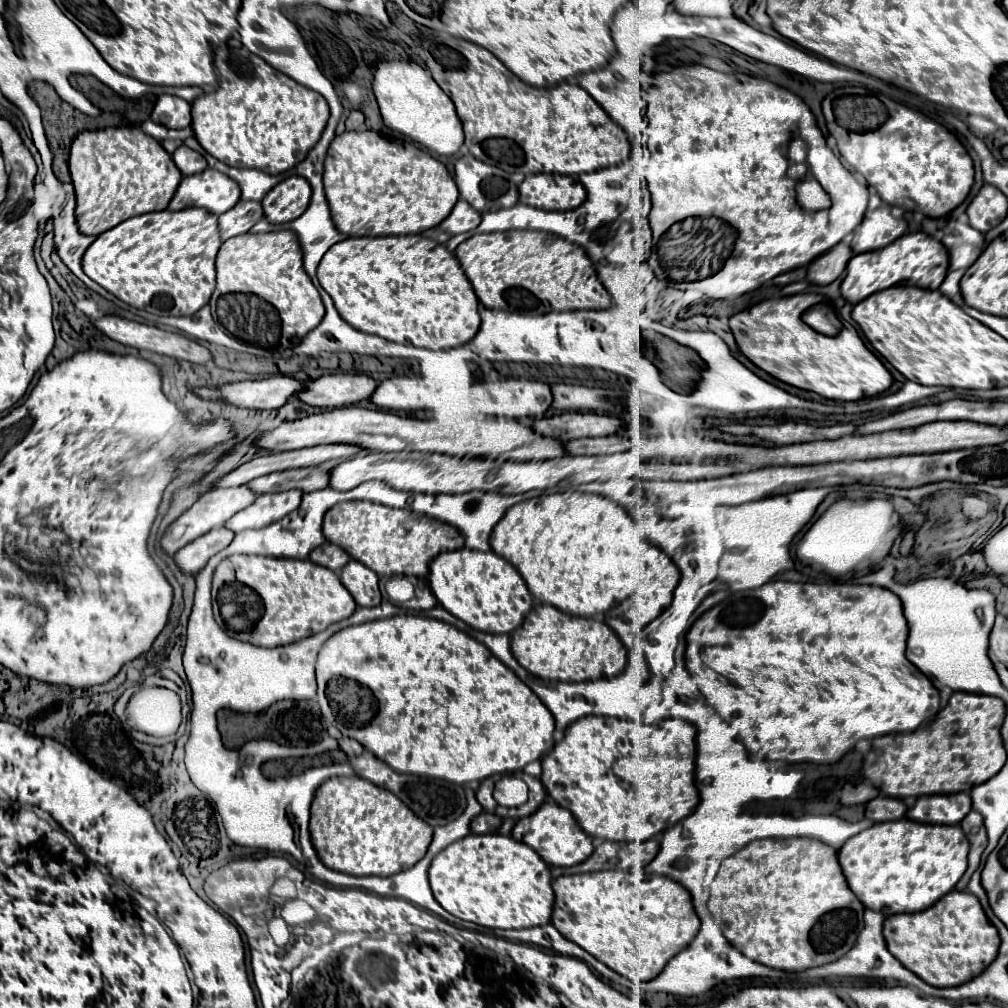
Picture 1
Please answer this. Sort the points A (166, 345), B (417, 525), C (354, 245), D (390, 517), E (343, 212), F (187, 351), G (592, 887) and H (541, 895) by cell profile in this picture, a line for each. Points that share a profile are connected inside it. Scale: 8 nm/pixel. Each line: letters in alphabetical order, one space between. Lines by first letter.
A F
B D
C
E
G
H

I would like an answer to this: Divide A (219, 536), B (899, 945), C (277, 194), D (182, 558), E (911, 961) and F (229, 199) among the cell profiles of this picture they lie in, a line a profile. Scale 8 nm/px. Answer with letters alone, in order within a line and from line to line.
A D
B E
C
F

